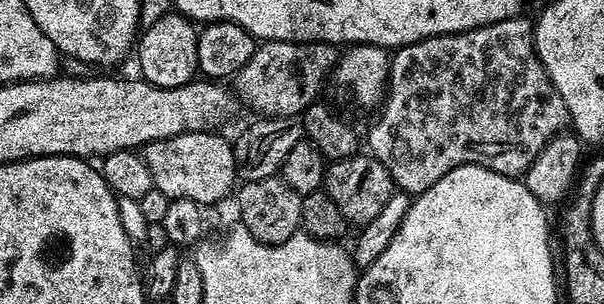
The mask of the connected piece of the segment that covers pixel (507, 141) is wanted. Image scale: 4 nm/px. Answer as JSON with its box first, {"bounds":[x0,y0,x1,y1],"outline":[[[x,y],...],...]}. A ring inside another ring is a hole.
{"bounds":[365,16,568,195],"outline":[[[526,16],[511,17],[507,21],[483,25],[480,29],[466,29],[463,33],[445,33],[442,37],[427,37],[424,41],[415,41],[412,45],[405,45],[394,50],[390,58],[391,75],[387,79],[385,100],[378,110],[379,118],[372,123],[367,137],[365,133],[365,145],[366,148],[367,145],[371,148],[368,149],[370,156],[376,157],[385,167],[385,171],[389,171],[389,175],[395,181],[396,190],[412,195],[424,193],[429,187],[433,187],[433,183],[437,183],[437,179],[441,179],[449,171],[462,165],[480,165],[506,177],[522,178],[533,163],[533,159],[537,159],[539,152],[554,137],[560,136],[566,130],[563,128],[568,128],[567,104],[565,99],[561,99],[557,87],[553,87],[545,67],[539,61],[535,50],[535,27],[530,20],[528,22],[527,20]]]}

